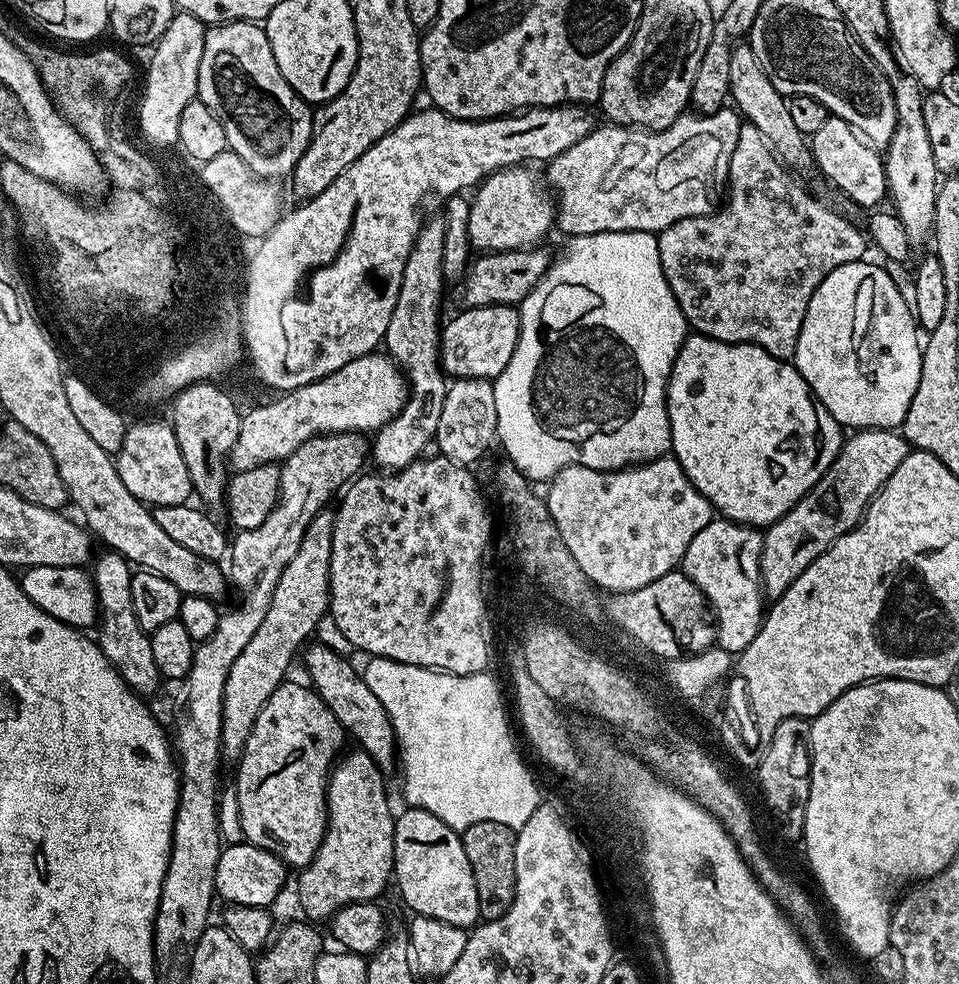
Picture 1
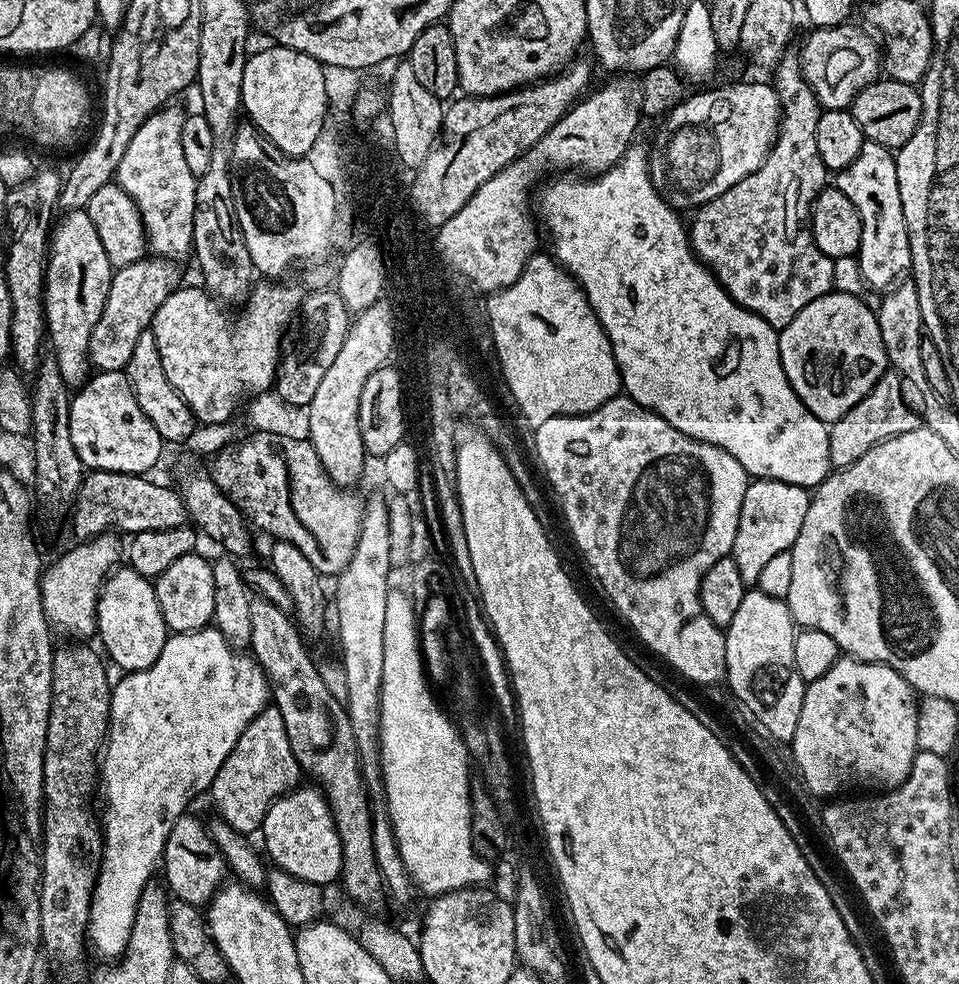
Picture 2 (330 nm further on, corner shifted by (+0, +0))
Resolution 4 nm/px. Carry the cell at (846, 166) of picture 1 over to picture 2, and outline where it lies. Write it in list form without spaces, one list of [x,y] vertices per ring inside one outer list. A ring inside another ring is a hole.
[[[865,139],[854,162],[835,173],[834,186],[846,194],[850,202],[854,202],[854,210],[858,210],[858,218],[862,218],[862,242],[858,253],[861,278],[870,287],[879,290],[893,287],[912,267],[906,218],[902,214],[902,198],[898,190],[895,155],[889,149]]]

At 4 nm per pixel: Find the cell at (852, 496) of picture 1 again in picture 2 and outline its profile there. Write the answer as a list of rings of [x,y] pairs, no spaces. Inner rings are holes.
[[[891,370],[885,371],[870,390],[870,394],[866,394],[866,398],[862,398],[862,402],[850,406],[850,410],[846,410],[846,414],[842,414],[842,418],[831,421],[828,437],[830,438],[830,462],[833,469],[845,468],[858,462],[858,458],[862,458],[862,454],[866,454],[866,450],[870,450],[898,434],[906,434],[910,430],[921,427],[921,424],[919,414],[912,410],[902,398],[899,376]]]

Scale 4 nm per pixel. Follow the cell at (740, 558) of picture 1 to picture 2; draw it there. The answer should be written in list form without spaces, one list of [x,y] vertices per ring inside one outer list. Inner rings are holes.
[[[753,479],[746,490],[746,498],[742,498],[742,514],[738,518],[738,534],[734,538],[731,556],[738,562],[738,570],[742,573],[745,585],[752,586],[756,579],[779,558],[787,553],[802,530],[802,522],[806,519],[806,510],[810,499],[809,489],[794,486],[790,482],[777,480]]]

